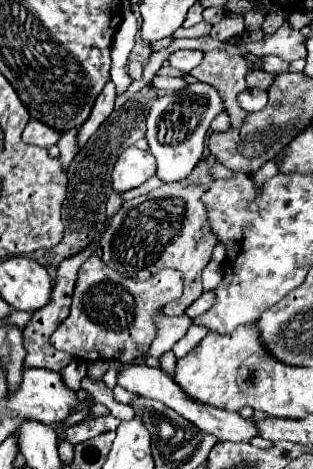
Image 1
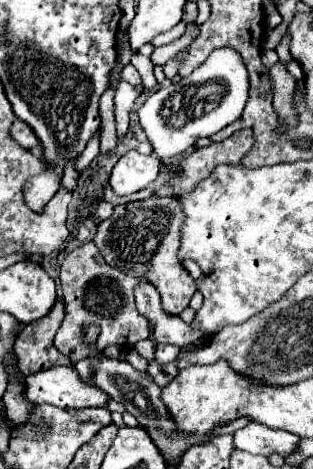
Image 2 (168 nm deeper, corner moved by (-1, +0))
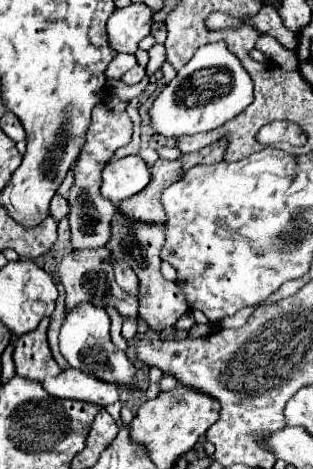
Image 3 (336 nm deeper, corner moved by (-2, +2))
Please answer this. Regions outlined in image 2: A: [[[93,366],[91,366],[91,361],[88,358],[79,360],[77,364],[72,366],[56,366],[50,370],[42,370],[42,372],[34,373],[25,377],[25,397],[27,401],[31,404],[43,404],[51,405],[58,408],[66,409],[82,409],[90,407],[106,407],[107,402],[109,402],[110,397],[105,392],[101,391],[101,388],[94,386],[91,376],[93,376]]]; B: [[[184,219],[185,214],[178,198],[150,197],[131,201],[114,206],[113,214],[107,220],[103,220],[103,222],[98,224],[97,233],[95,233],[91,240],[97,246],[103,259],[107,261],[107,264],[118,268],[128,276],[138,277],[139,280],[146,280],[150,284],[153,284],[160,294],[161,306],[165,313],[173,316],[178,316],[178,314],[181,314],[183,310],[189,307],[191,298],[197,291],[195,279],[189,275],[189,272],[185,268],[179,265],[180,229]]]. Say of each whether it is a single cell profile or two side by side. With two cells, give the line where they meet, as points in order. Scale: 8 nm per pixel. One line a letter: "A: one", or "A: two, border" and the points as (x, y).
A: two, border (74, 365), (78, 375), (84, 381), (93, 385)
B: one

